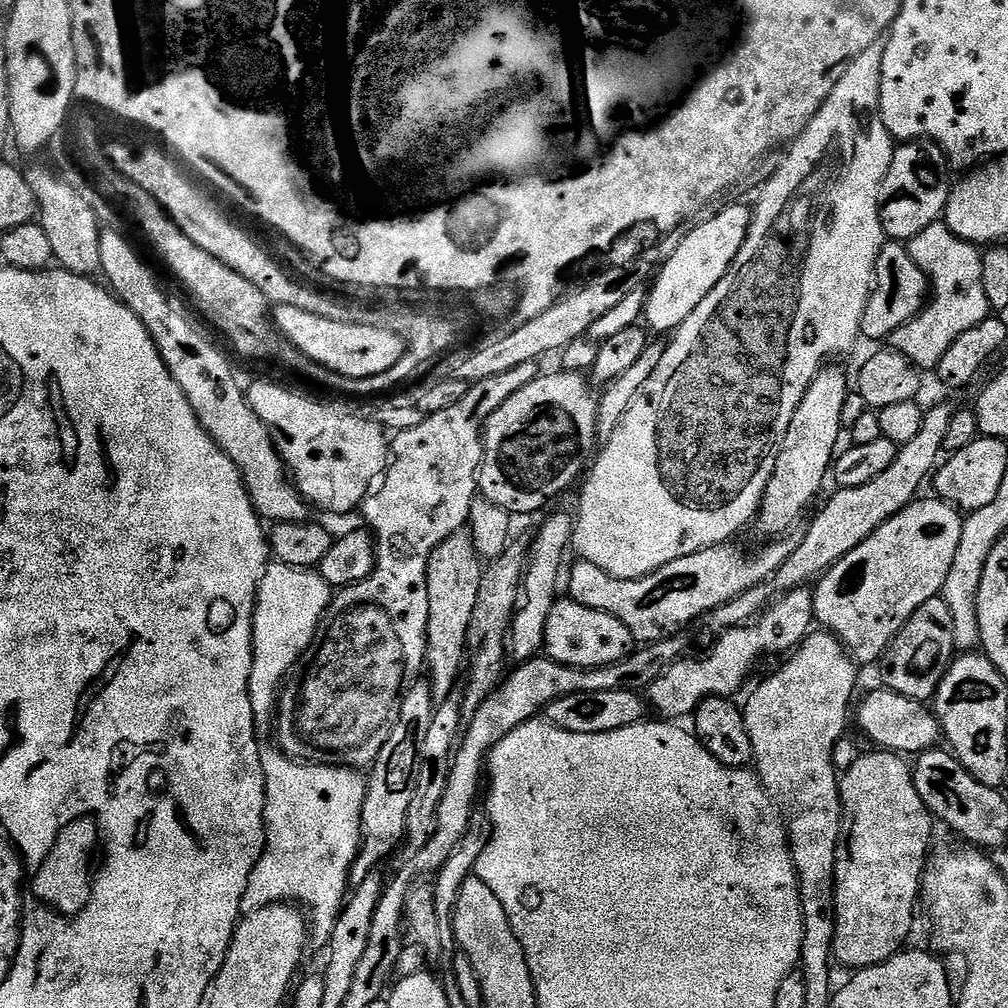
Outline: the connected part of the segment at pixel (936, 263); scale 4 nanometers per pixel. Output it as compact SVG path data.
M943 222L926 226L922 234L907 241L906 247L930 281L930 299L919 316L892 332L890 344L917 368L932 370L958 334L966 334L970 326L989 319L986 290L982 290L982 252L977 245L955 236Z

